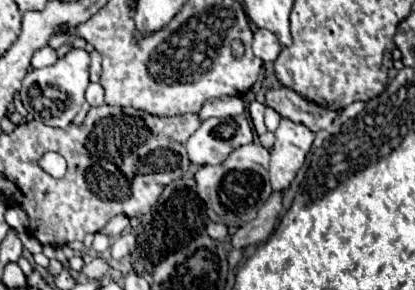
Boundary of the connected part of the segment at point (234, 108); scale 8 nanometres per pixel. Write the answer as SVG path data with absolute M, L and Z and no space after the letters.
M222 96L216 100L208 100L208 104L204 104L204 108L198 112L202 120L208 120L212 116L224 118L224 116L236 116L242 114L246 110L246 104L240 96Z

